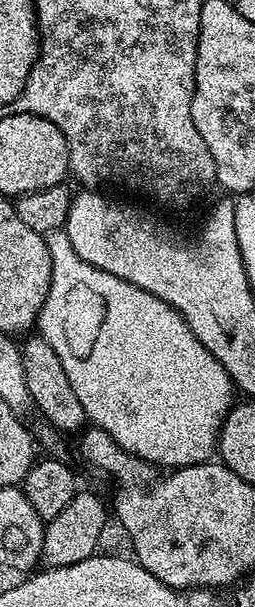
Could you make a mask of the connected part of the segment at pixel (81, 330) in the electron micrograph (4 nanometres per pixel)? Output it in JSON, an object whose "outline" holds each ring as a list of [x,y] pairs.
{"outline":[[[67,230],[46,236],[52,262],[50,293],[40,310],[39,334],[58,353],[70,386],[74,389],[91,426],[102,429],[126,453],[145,459],[160,469],[189,467],[209,462],[217,454],[220,426],[234,405],[234,384],[228,370],[194,337],[184,316],[162,301],[132,285],[82,261],[70,245]]]}

